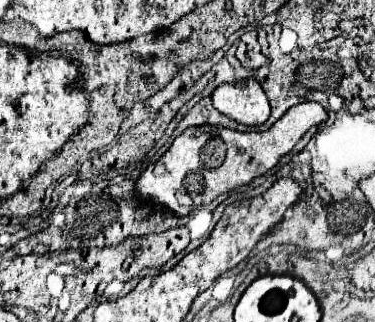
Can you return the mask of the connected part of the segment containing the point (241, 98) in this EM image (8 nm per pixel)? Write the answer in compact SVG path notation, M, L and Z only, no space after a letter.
M256 79L224 83L212 93L214 107L244 125L262 125L270 117L270 105Z

